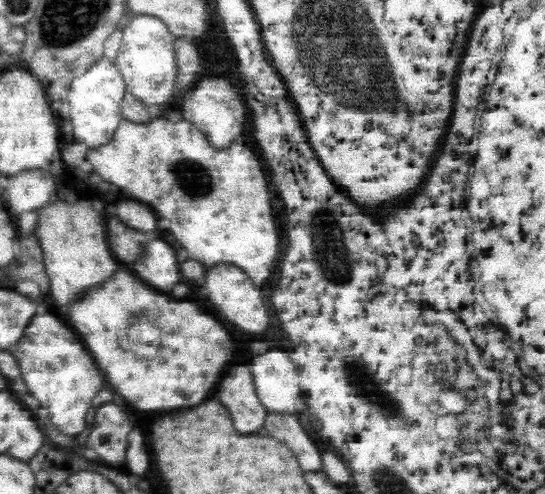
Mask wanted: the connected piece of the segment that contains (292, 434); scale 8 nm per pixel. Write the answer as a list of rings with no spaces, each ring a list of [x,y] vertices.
[[[269,412],[265,420],[266,430],[272,438],[288,444],[304,472],[323,470],[323,460],[314,440],[304,432],[300,420],[293,414]]]

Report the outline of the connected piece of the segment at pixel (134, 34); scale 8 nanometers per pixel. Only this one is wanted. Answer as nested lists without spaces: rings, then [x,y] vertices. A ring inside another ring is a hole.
[[[132,16],[123,29],[123,39],[115,59],[116,68],[123,76],[126,91],[132,93],[141,103],[154,110],[166,106],[176,94],[178,63],[173,34],[163,20],[155,16]]]

